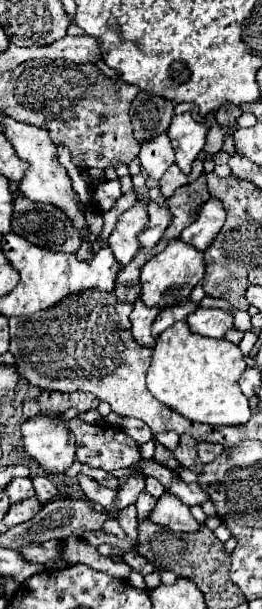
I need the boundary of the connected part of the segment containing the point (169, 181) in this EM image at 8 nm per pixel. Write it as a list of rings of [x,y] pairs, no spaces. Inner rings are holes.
[[[202,151],[202,153],[198,155],[198,159],[192,163],[192,171],[190,171],[188,175],[184,175],[176,165],[172,165],[172,167],[162,175],[162,179],[160,179],[162,195],[168,199],[168,197],[172,197],[172,193],[174,193],[178,187],[188,185],[188,183],[192,183],[196,177],[200,177],[200,175],[202,175],[202,163],[204,163],[204,157],[206,157],[206,153]]]

